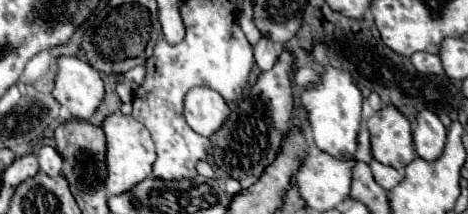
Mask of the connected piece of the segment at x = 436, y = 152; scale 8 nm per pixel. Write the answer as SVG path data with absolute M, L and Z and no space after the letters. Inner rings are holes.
M421 111L417 115L413 141L415 141L415 149L419 157L423 157L425 161L437 161L443 155L445 135L447 131L435 113Z

